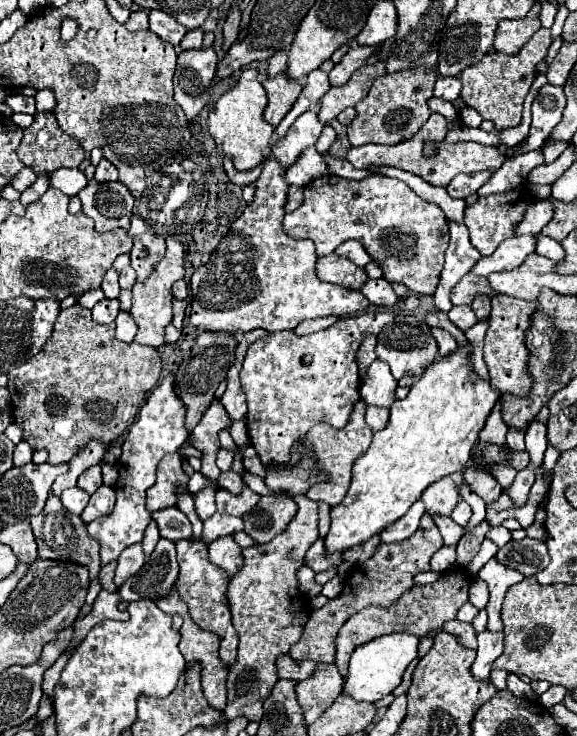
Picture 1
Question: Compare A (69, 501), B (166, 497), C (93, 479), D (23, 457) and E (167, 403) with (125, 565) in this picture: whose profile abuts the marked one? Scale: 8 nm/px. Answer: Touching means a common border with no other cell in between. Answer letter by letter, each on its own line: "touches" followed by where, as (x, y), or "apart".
A: apart
B: apart
C: apart
D: apart
E: touches (126, 547)

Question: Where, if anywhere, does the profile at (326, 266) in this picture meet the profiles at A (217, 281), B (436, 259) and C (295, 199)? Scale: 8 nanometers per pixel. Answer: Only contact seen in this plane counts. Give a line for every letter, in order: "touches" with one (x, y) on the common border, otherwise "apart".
A: touches (331, 282)
B: touches (326, 254)
C: apart

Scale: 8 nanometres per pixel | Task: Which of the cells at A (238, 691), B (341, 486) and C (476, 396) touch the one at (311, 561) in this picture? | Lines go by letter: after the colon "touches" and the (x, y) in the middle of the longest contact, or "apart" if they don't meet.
A: touches (308, 549)
B: apart
C: touches (329, 553)

